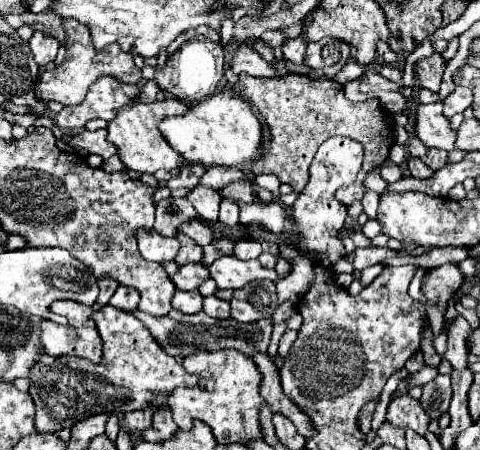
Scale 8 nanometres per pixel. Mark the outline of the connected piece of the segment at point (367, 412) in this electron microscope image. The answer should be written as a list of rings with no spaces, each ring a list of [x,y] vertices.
[[[379,399],[369,401],[369,403],[361,409],[361,413],[359,413],[359,427],[361,427],[363,433],[369,433],[369,429],[371,429],[371,419],[373,419],[373,411],[375,411],[377,401],[379,401]]]

